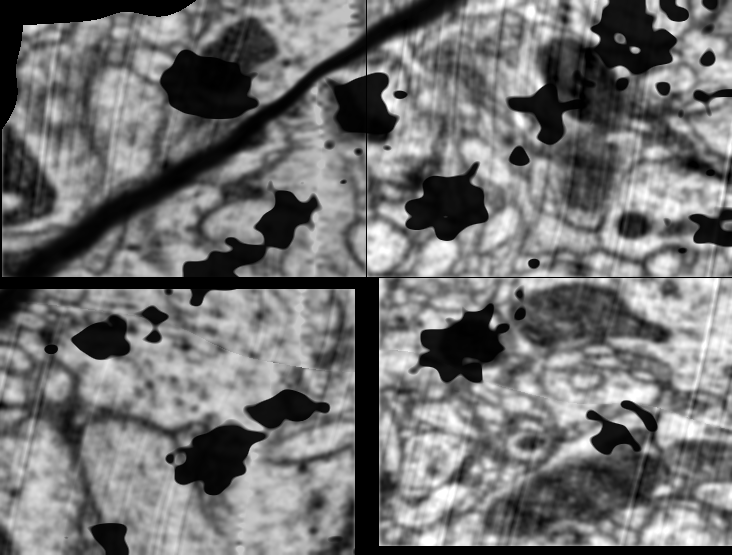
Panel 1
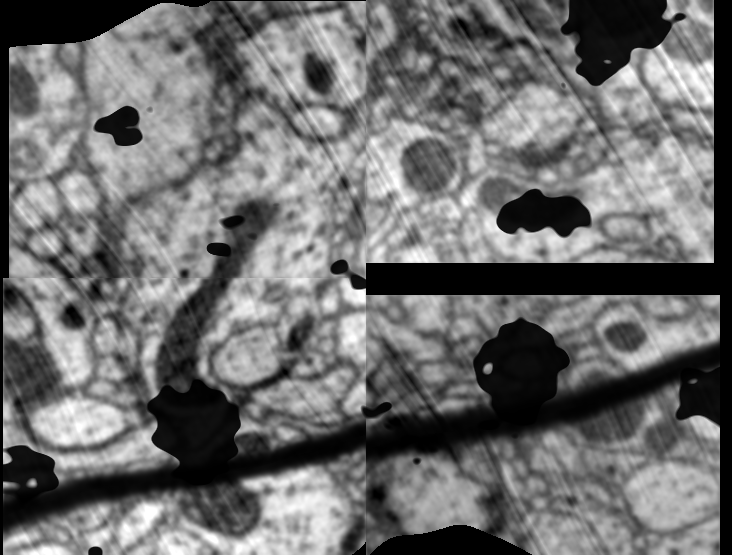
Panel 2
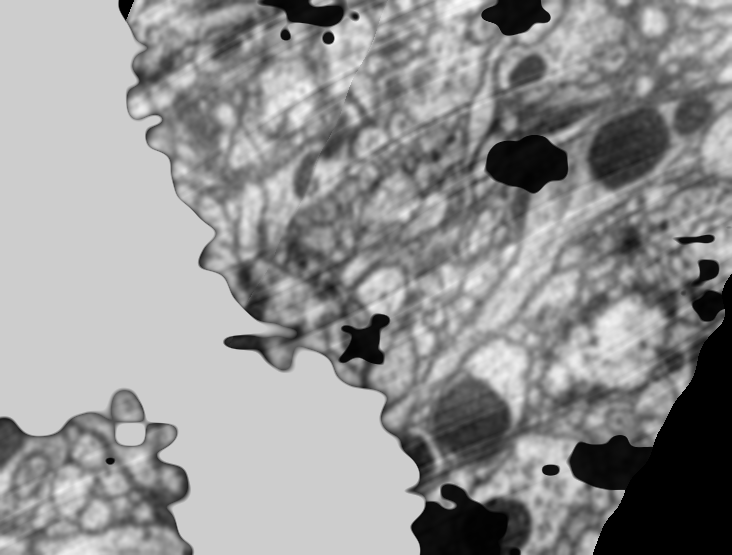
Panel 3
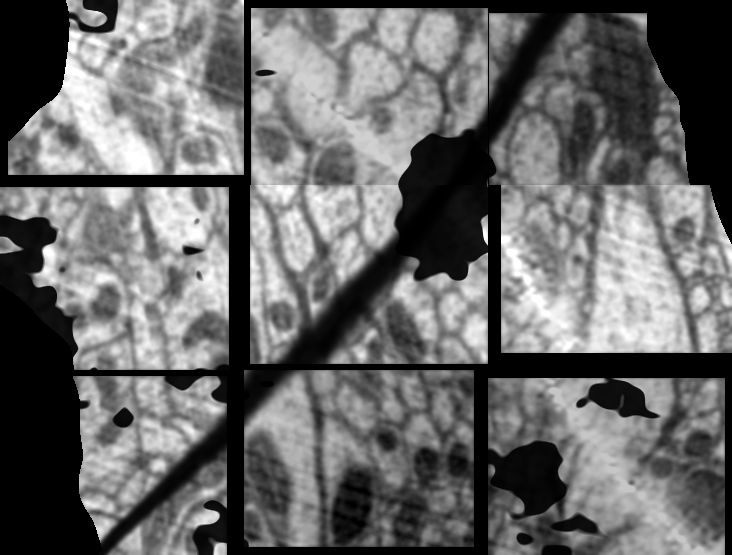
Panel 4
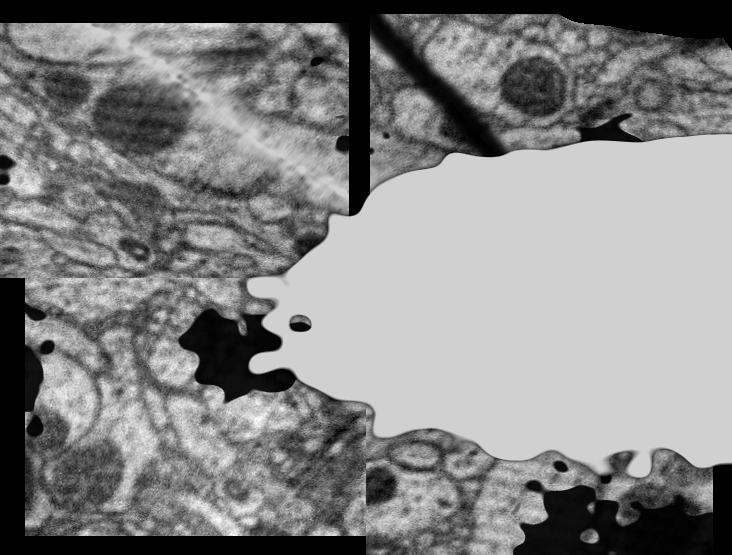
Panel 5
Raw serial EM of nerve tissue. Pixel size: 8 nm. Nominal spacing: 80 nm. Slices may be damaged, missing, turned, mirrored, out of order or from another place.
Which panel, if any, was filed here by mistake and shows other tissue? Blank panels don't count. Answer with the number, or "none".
4

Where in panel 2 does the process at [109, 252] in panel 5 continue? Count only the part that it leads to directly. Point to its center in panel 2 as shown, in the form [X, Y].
[659, 303]

